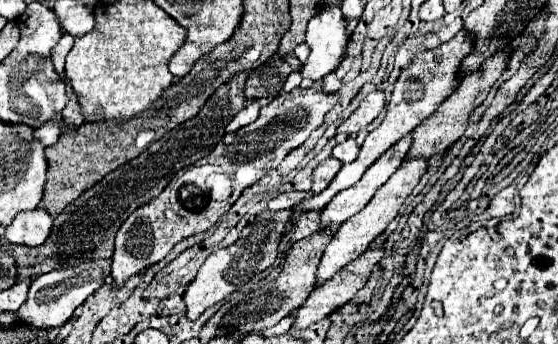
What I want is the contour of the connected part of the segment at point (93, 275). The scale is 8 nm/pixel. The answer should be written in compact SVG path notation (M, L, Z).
M89 260L85 264L79 264L75 268L65 268L65 270L53 270L47 274L41 274L37 280L33 280L29 288L29 296L25 304L17 310L19 320L33 328L55 328L63 326L75 308L85 302L89 294L93 294L105 278L111 274L111 262L109 260Z

